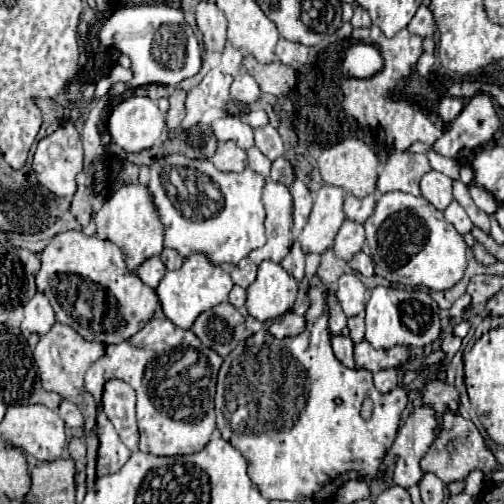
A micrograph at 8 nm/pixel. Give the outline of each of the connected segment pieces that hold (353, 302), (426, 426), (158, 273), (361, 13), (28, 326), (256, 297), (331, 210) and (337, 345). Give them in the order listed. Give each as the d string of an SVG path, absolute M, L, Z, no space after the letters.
M356 274L340 276L340 280L336 284L336 296L338 296L338 302L346 316L364 314L364 308L368 302L368 290Z
M426 406L414 408L414 414L400 428L398 438L394 440L392 446L392 450L396 452L396 466L392 474L394 484L410 488L420 482L422 470L418 462L434 442L434 428L436 428L434 410Z
M152 256L150 260L144 260L140 266L138 266L138 276L144 284L148 284L150 288L156 288L158 286L158 280L164 276L166 272L166 266L162 264L162 260L158 256Z
M358 6L354 10L354 16L352 16L350 22L352 22L354 28L366 28L366 26L370 26L370 14L362 6Z
M36 292L36 296L24 306L24 320L22 320L22 330L24 332L36 332L36 334L46 334L54 326L54 310L46 296L42 292Z
M264 260L256 280L246 288L248 314L256 320L274 320L294 306L298 282L280 264Z
M322 186L316 192L310 220L298 238L304 252L322 254L334 242L338 228L346 220L346 214L342 212L344 198L346 192L338 186Z
M332 336L332 350L334 350L334 356L348 368L354 368L354 370L360 370L356 360L354 360L354 342L350 338L344 338L344 336Z

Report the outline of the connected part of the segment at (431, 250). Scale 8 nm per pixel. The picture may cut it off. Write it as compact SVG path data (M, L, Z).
M386 192L378 198L374 214L364 222L364 252L374 260L376 276L402 286L450 290L464 276L468 246L458 230L428 200L404 192Z

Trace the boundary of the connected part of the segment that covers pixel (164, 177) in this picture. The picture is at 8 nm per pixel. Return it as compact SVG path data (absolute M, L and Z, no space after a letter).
M172 154L150 166L150 192L164 224L164 246L174 248L180 256L204 252L214 264L238 264L252 250L266 244L262 188L266 178L244 168L242 172L220 172L210 160L192 160Z

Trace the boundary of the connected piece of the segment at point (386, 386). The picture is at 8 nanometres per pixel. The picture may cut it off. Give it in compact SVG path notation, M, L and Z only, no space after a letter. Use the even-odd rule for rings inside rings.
M386 368L374 374L374 386L378 392L390 392L398 384L398 370L396 368Z

